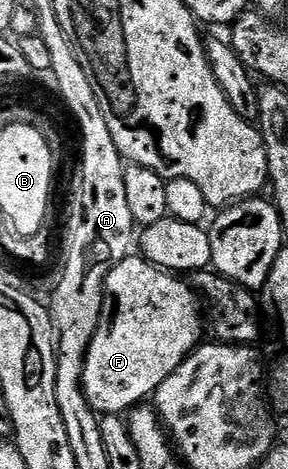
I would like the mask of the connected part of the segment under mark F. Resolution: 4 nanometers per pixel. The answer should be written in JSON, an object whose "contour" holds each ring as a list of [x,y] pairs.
{"contour":[[[139,257],[122,259],[109,273],[107,304],[83,370],[83,392],[96,413],[118,415],[140,406],[200,346],[200,304],[196,292],[179,279]]]}

